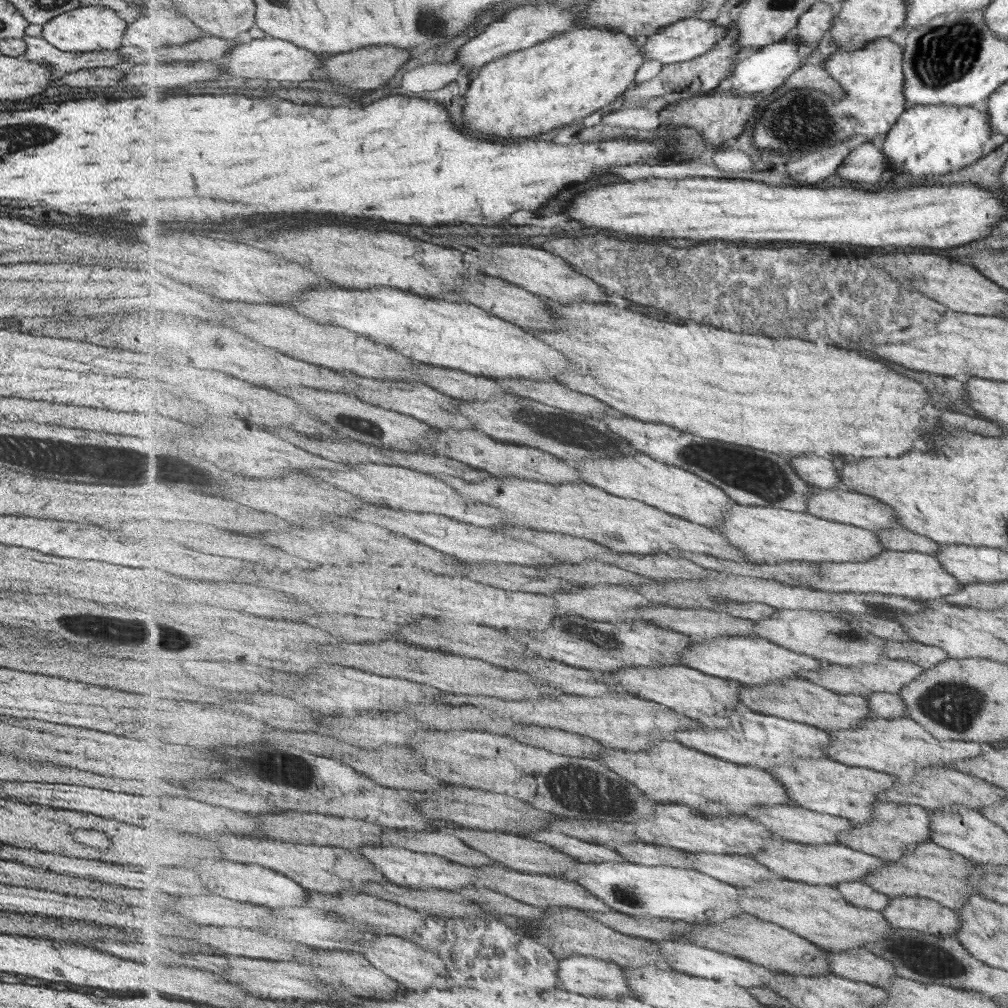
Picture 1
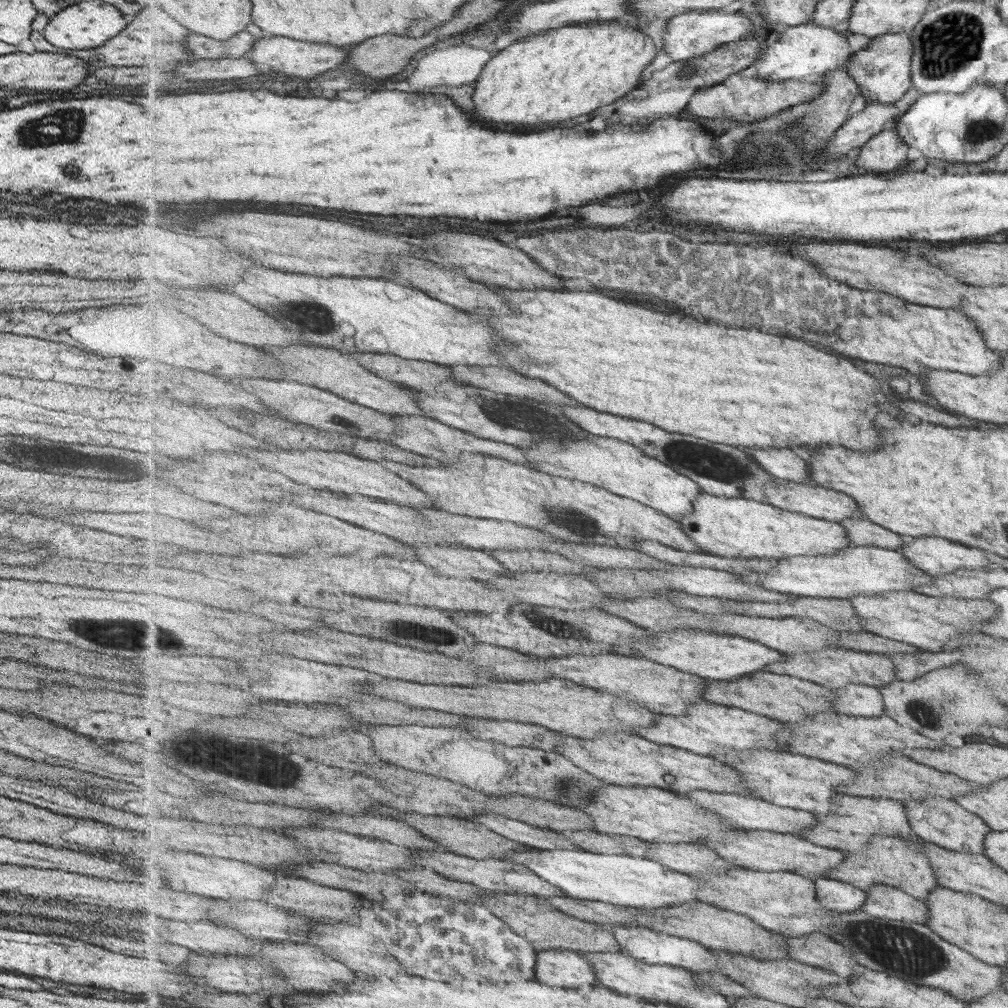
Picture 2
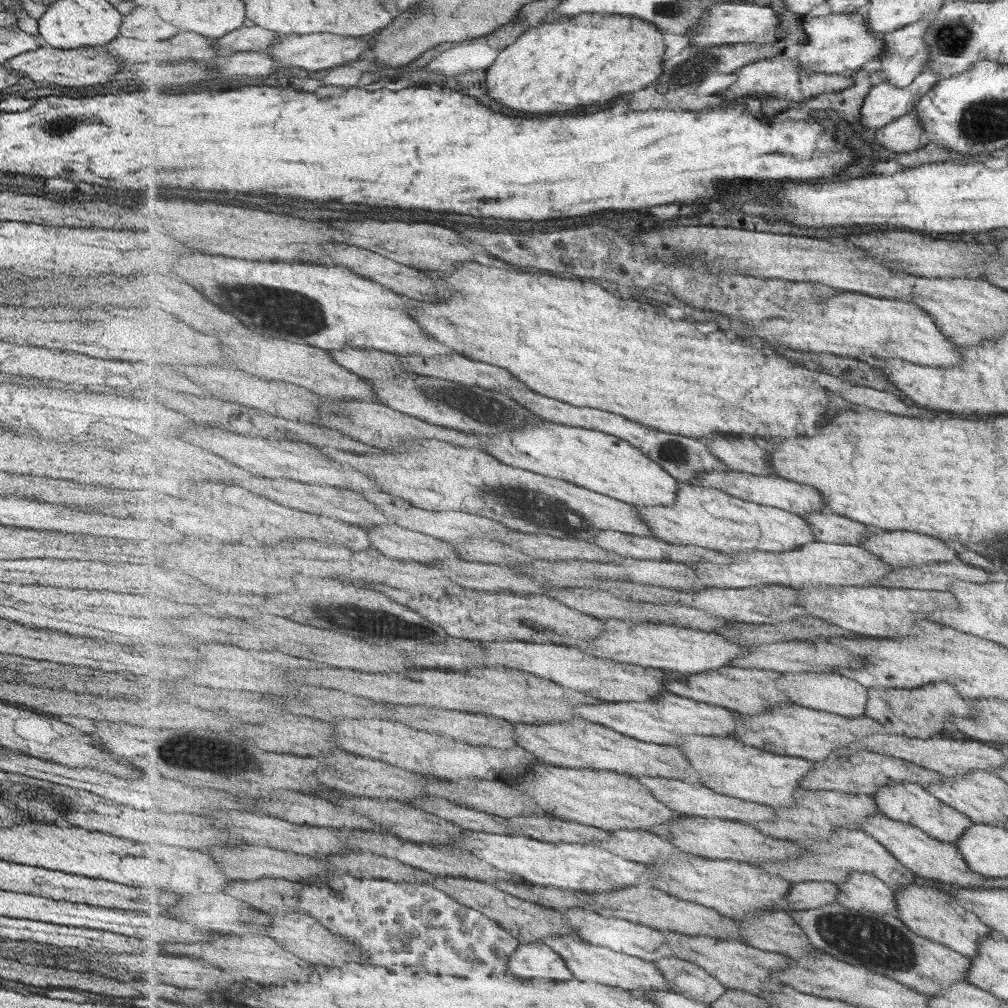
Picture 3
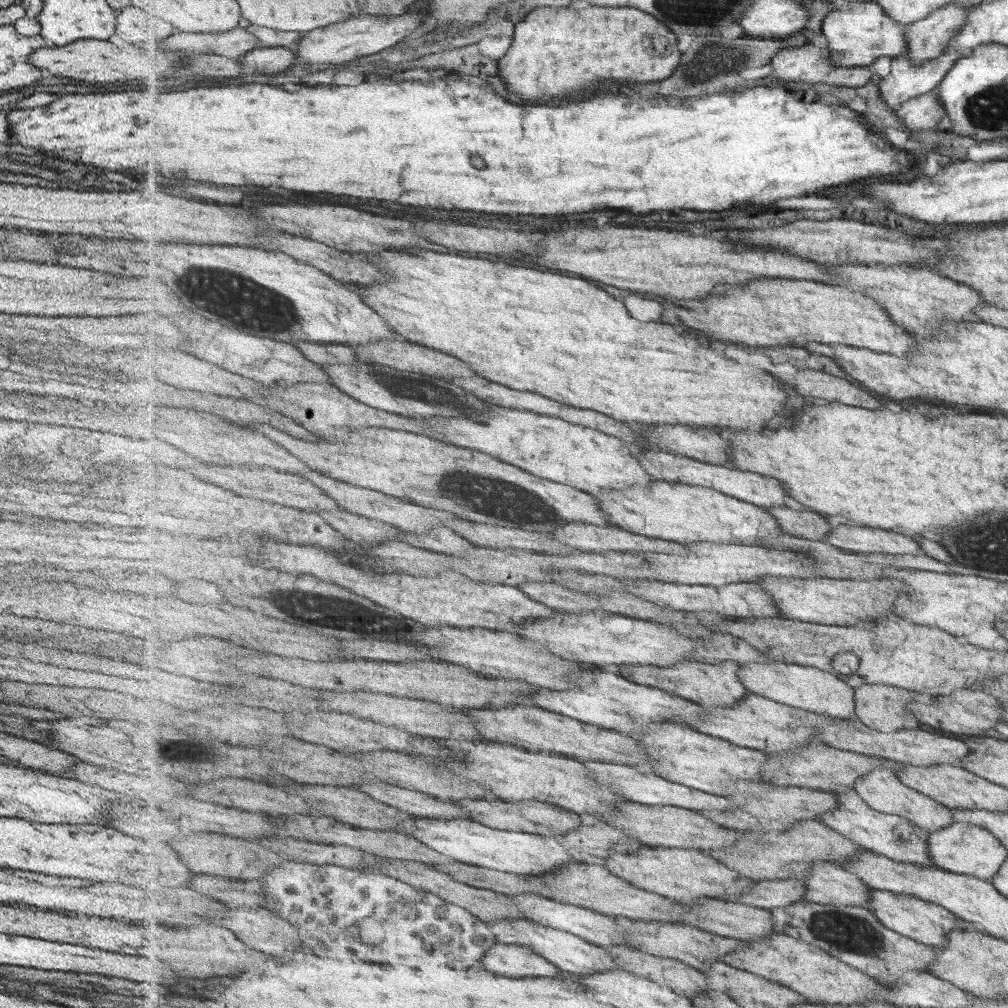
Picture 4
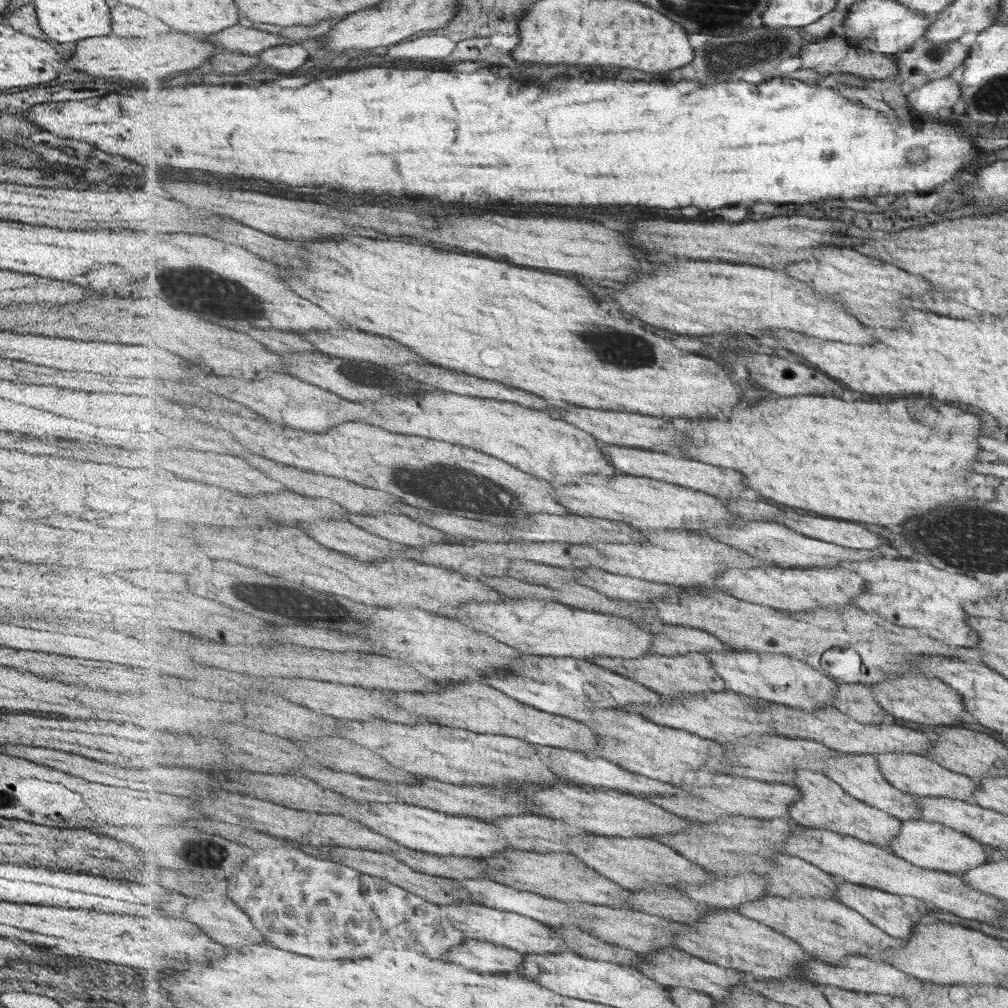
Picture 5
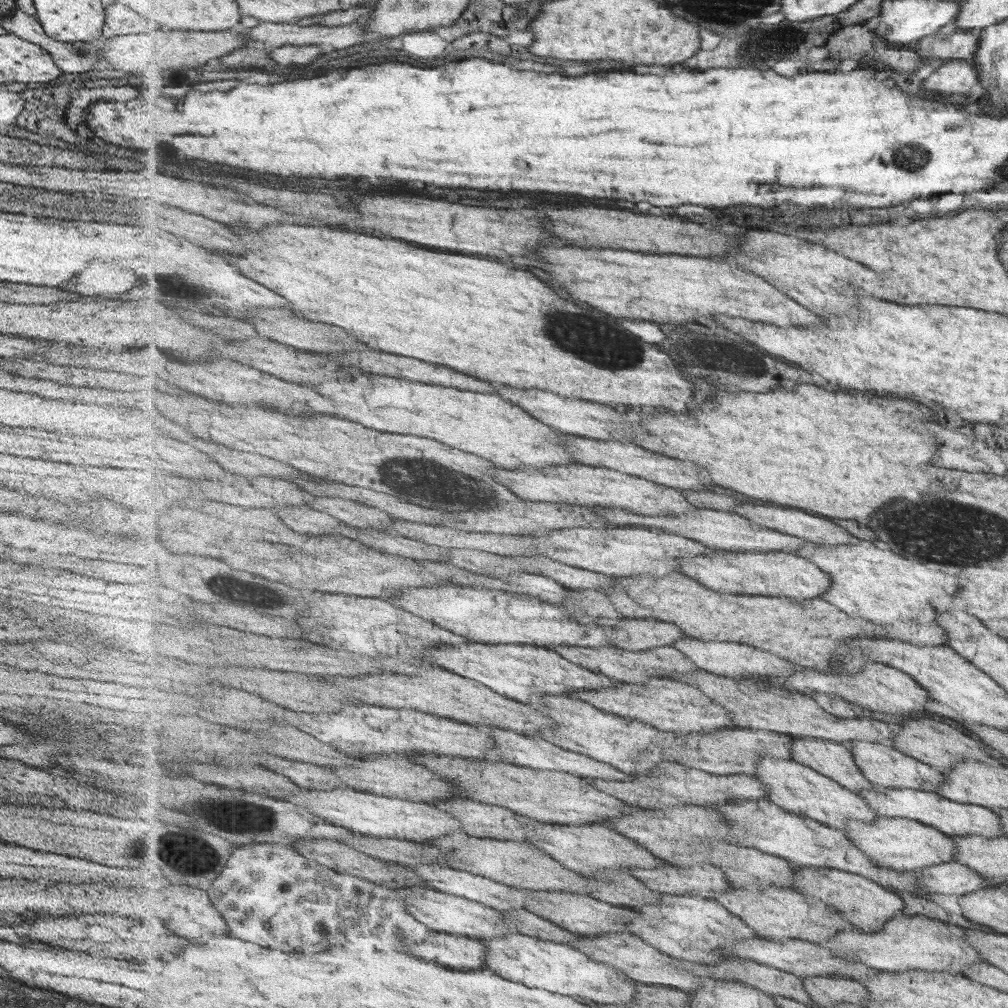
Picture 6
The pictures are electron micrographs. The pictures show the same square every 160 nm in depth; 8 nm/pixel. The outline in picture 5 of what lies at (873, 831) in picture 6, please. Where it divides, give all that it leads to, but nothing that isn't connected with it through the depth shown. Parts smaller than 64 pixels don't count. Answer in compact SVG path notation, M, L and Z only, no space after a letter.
M903 819L903 822L901 832L892 840L892 844L887 846L887 849L917 866L959 874L988 862L985 845L968 834L938 822L927 822L924 819Z

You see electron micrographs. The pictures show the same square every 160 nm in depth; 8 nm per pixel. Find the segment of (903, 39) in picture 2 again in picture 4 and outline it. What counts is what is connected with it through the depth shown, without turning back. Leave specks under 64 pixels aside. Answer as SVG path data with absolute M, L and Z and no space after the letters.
M949 4L923 21L907 27L907 55L915 67L944 55L959 32L967 26L971 7Z

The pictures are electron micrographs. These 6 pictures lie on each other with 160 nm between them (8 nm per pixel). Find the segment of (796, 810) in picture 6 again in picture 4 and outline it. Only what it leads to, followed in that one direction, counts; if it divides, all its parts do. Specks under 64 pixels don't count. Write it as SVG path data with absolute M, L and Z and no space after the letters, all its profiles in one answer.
M856 790L840 791L834 796L838 800L838 808L822 814L817 818L819 822L829 825L853 842L877 854L887 855L899 862L935 866L928 847L928 832L925 829L905 817L875 810Z

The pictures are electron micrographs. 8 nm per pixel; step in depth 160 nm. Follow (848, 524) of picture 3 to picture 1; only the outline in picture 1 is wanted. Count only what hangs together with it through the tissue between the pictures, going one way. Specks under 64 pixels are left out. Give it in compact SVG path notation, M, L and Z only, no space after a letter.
M901 526L887 531L876 532L886 550L896 552L923 552L935 555L941 551L941 544L931 540L915 531Z

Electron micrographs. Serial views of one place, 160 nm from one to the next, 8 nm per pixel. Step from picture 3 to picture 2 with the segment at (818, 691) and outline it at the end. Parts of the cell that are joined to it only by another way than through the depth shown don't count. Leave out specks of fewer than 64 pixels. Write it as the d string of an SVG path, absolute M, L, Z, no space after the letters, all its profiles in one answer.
M855 682L833 692L836 694L833 710L839 713L865 718L886 714L884 696L879 687Z

